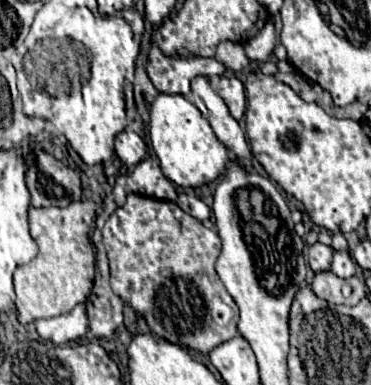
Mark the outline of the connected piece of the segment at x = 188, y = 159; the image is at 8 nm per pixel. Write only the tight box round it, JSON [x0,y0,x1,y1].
[150,92,230,188]

